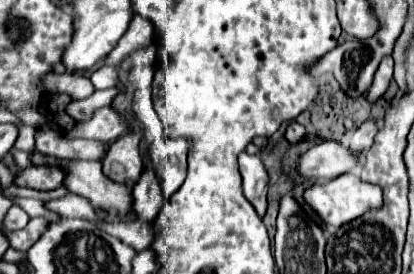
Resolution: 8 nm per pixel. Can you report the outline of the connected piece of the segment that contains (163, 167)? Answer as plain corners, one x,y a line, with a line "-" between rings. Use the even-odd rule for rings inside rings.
166,139
164,143
152,143
150,169
156,171
164,193
174,193
186,179
186,153
188,143
184,139

